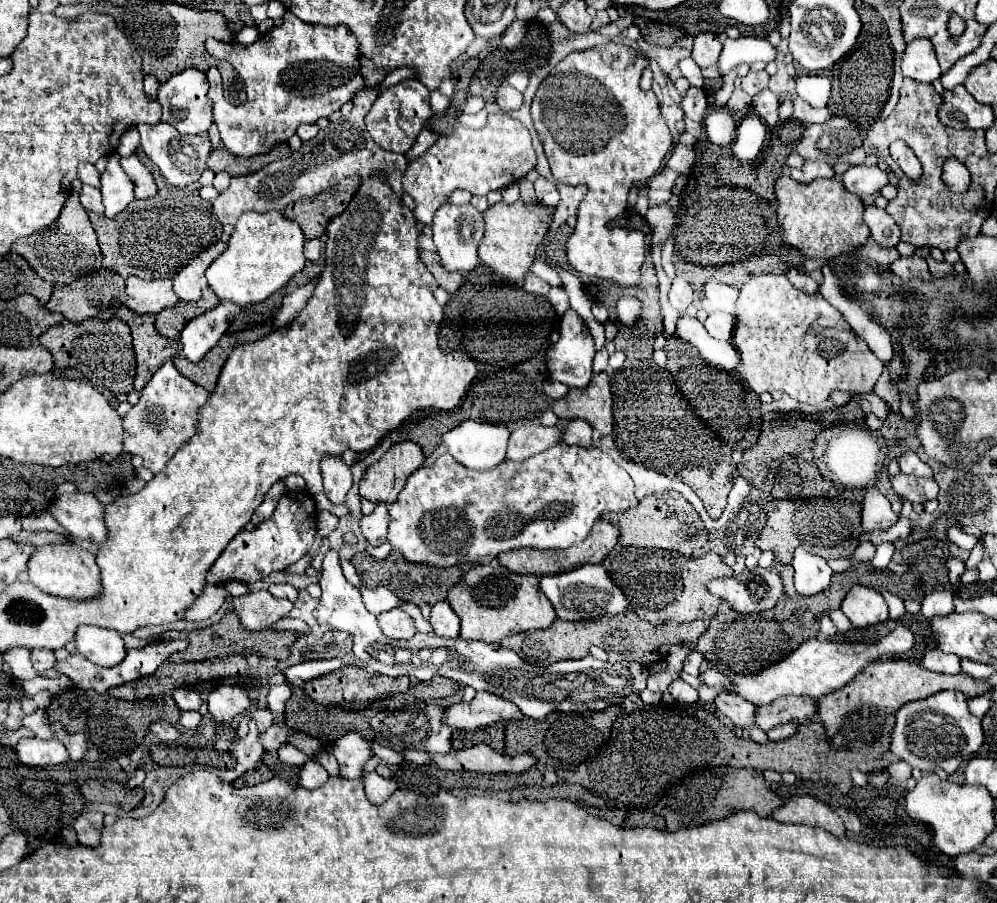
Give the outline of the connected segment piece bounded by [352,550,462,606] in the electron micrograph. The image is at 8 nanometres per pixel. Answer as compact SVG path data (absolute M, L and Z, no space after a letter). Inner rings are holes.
M392 550L388 558L384 560L374 560L370 554L366 552L358 552L352 556L352 564L360 574L360 580L364 586L368 588L378 588L378 586L386 586L390 588L400 600L406 602L414 602L418 606L424 604L434 604L438 600L444 600L448 590L460 582L462 576L462 568L454 566L454 568L436 568L436 566L424 566L424 564L410 564L404 560L404 556L398 550Z

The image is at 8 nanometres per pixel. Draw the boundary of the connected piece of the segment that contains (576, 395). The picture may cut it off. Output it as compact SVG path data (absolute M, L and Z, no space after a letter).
M600 372L580 390L570 388L568 394L554 402L554 414L562 420L586 420L600 434L612 432L612 392L606 372Z

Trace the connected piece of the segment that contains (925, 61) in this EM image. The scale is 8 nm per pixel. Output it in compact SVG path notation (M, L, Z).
M914 38L906 44L902 54L902 72L918 82L934 82L940 78L940 66L934 58L934 46L926 38Z

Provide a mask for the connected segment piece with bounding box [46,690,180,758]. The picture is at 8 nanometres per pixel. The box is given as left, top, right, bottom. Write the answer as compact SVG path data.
M66 690L60 696L54 696L46 708L50 722L60 722L66 732L82 732L88 740L88 748L98 750L102 758L118 758L130 754L142 736L148 732L148 726L156 720L166 720L170 724L180 720L180 710L170 698L170 694L146 700L114 700L108 694L96 694L88 690Z

